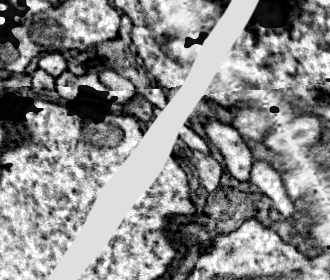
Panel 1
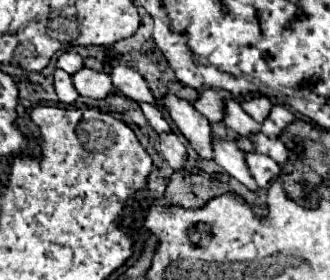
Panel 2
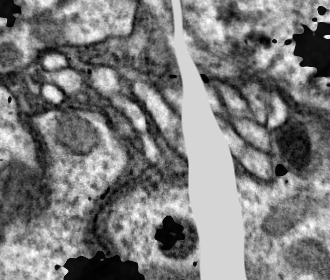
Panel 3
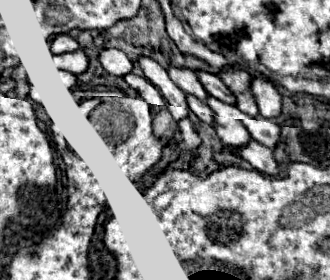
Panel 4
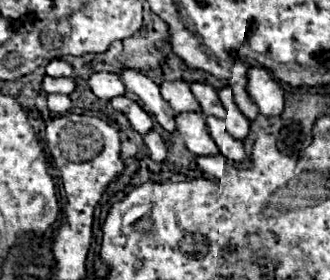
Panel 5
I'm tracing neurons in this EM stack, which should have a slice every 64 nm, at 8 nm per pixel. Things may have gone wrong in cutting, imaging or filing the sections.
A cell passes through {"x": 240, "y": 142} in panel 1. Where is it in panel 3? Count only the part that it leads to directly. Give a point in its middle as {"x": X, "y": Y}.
{"x": 169, "y": 124}

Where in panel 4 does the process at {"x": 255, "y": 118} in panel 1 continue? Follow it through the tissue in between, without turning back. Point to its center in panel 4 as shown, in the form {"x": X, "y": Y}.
{"x": 190, "y": 83}

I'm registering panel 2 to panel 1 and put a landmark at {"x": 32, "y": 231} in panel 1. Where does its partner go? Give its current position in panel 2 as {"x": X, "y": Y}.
{"x": 29, "y": 234}

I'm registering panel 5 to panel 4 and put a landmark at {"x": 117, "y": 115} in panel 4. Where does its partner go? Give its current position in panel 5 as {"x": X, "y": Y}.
{"x": 87, "y": 135}

